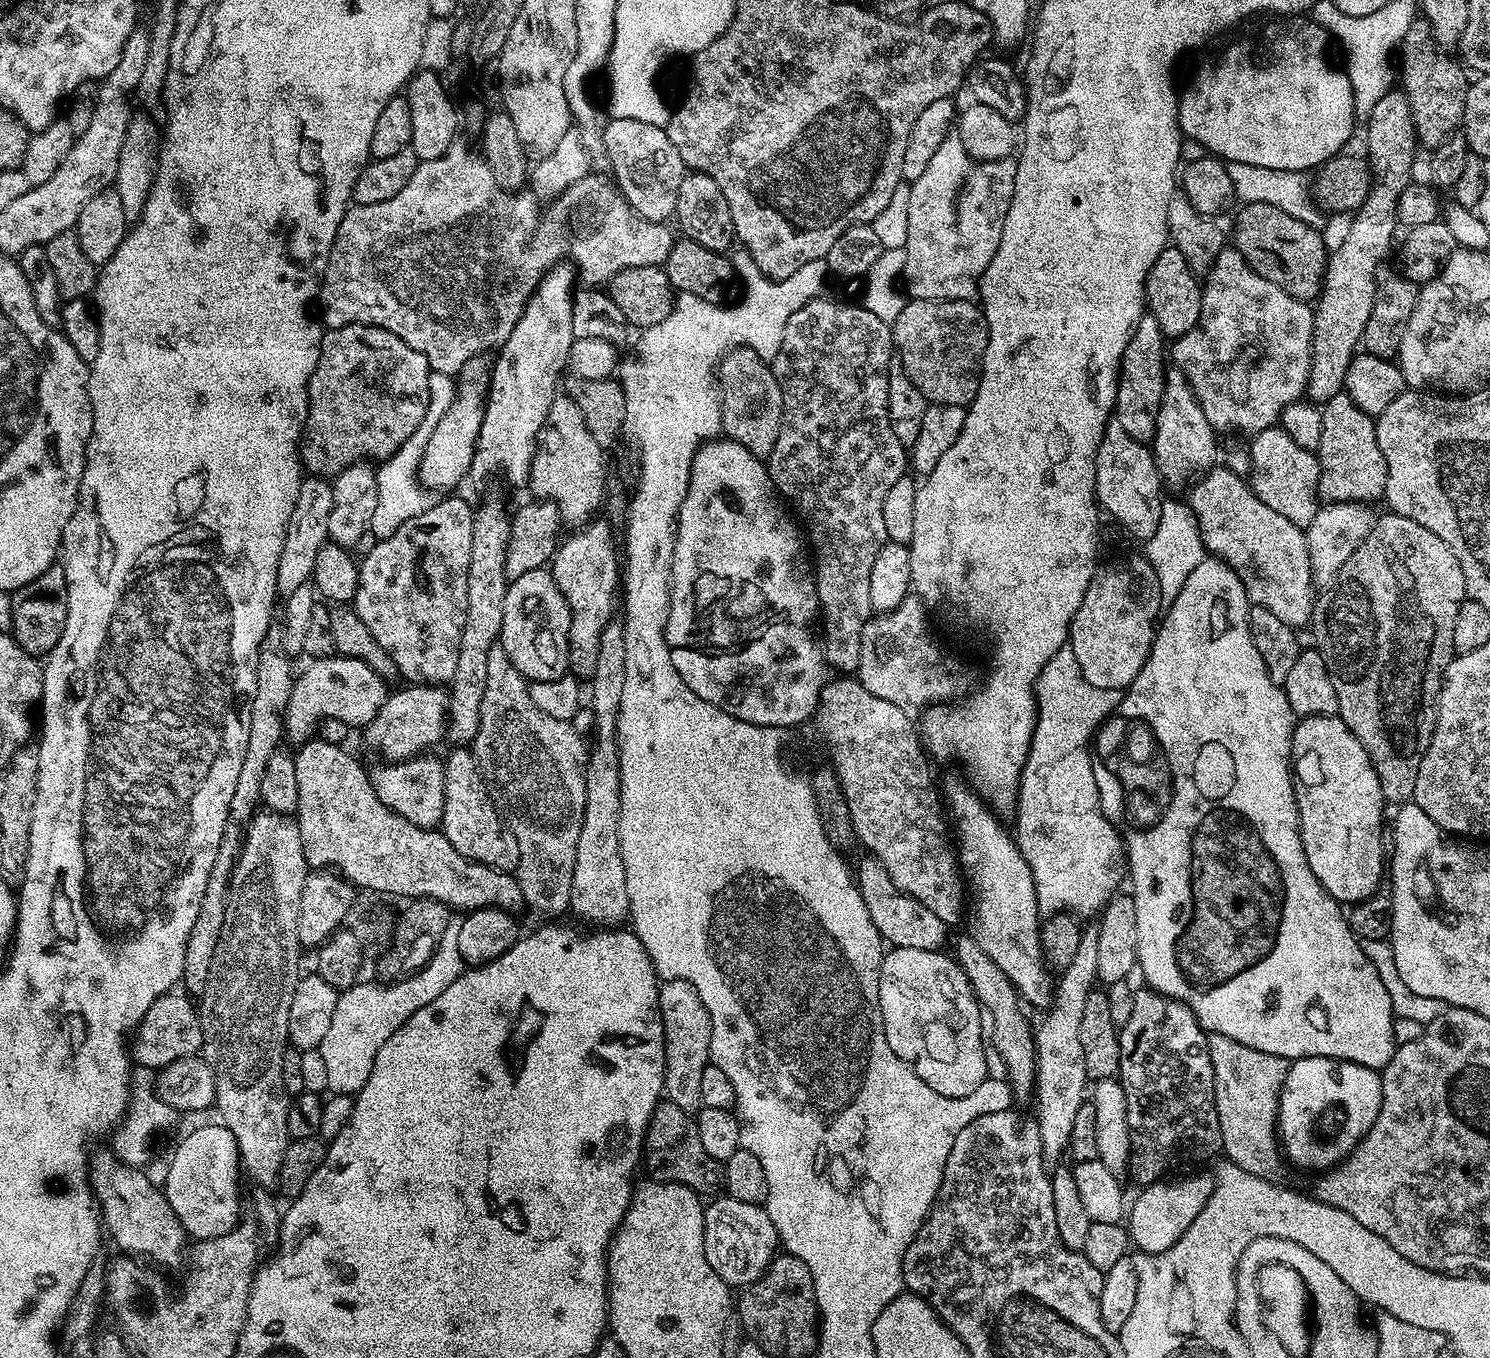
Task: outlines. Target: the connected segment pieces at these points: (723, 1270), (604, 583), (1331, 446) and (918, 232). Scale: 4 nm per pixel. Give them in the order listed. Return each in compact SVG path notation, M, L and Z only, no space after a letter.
M723 1198L710 1203L704 1210L704 1253L706 1262L714 1266L714 1274L729 1286L753 1284L778 1254L778 1237L774 1222L761 1205Z
M601 518L593 519L579 530L571 533L572 537L556 549L550 561L550 571L558 590L570 606L570 634L568 635L568 671L577 678L591 678L594 666L598 666L598 642L602 642L602 630L614 619L618 608L618 589L622 584L622 560L618 555L618 540L612 537L612 528Z
M1341 390L1329 400L1323 401L1322 442L1318 452L1320 457L1320 477L1318 490L1321 501L1329 504L1362 504L1380 500L1386 486L1386 458L1378 450L1378 434L1373 417L1366 415Z
M949 134L946 142L942 142L942 146L938 146L934 159L930 161L930 166L926 166L925 172L922 173L922 178L911 181L909 188L912 189L908 192L908 217L904 220L904 241L902 241L902 247L906 254L902 284L911 299L970 301L977 299L982 274L986 270L986 266L990 266L990 262L994 258L994 250L998 250L998 242L1002 242L1002 226L1006 222L1006 210L1010 210L1010 202L1014 198L1016 166L1017 161L1012 158L1006 160L975 160L966 148L962 146L959 135L956 134Z

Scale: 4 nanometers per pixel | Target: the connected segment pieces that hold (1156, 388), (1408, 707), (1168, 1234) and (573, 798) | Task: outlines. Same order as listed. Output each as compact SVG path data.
M1146 314L1133 330L1130 342L1126 342L1126 350L1120 359L1114 423L1122 426L1122 430L1130 434L1130 438L1141 442L1152 441L1156 433L1158 406L1162 402L1166 371L1164 343L1166 340L1160 329L1156 327L1156 319L1151 314Z
M1395 514L1387 515L1381 515L1377 519L1376 525L1372 527L1370 534L1366 534L1366 538L1358 546L1358 550L1354 550L1354 554L1350 554L1346 558L1336 579L1321 591L1324 592L1321 596L1319 593L1315 597L1310 629L1312 628L1312 636L1316 639L1315 651L1319 652L1320 657L1326 662L1326 670L1330 674L1330 683L1334 686L1334 694L1338 694L1336 711L1340 720L1346 722L1346 726L1352 731L1354 738L1358 738L1358 742L1362 742L1362 746L1374 766L1374 774L1378 774L1378 782L1382 786L1385 801L1389 805L1399 806L1412 800L1414 782L1418 782L1418 766L1422 766L1422 758L1430 746L1430 738L1436 729L1436 701L1440 698L1440 687L1444 684L1444 672L1456 652L1454 630L1456 629L1458 610L1464 605L1466 593L1462 566L1458 566L1458 558L1454 558L1454 550L1450 550L1450 546L1446 546L1446 542L1442 542L1442 538L1438 538L1438 534L1426 530L1426 526L1418 526L1418 522L1414 522L1410 518L1402 518Z
M1188 1176L1185 1180L1176 1178L1161 1178L1155 1184L1149 1184L1139 1189L1140 1197L1131 1201L1126 1212L1126 1227L1131 1240L1139 1251L1149 1254L1165 1252L1186 1234L1190 1222L1198 1218L1202 1206L1210 1198L1214 1180L1208 1176Z
M497 646L490 650L486 669L486 690L482 694L480 725L474 741L474 755L488 793L504 817L505 824L518 842L518 866L516 881L524 895L525 905L540 912L569 911L570 886L574 882L574 854L578 846L578 834L582 830L582 814L586 808L586 774L589 749L586 740L572 729L567 720L550 718L550 714L538 710L530 699L529 681L506 658L504 649Z

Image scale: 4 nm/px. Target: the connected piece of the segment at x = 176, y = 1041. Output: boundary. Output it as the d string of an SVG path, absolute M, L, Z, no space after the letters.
M173 990L150 1006L138 1025L140 1040L131 1041L130 1056L139 1067L159 1070L183 1056L195 1056L203 1049L202 1026L197 1005L187 995Z

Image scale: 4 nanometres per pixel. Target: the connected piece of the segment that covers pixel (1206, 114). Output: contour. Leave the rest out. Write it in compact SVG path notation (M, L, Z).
M1293 14L1287 18L1272 18L1268 25L1257 36L1249 40L1236 40L1220 56L1220 61L1213 68L1200 68L1192 76L1188 85L1181 87L1178 92L1180 105L1178 106L1178 127L1185 137L1188 136L1196 144L1201 144L1205 153L1211 154L1228 164L1246 162L1250 166L1262 166L1266 170L1282 170L1283 172L1302 172L1315 170L1325 164L1333 156L1341 155L1345 151L1344 143L1352 136L1352 127L1356 124L1358 113L1356 110L1356 95L1352 93L1352 82L1348 79L1347 71L1335 68L1324 57L1324 47L1330 44L1330 33L1321 24L1300 14Z

